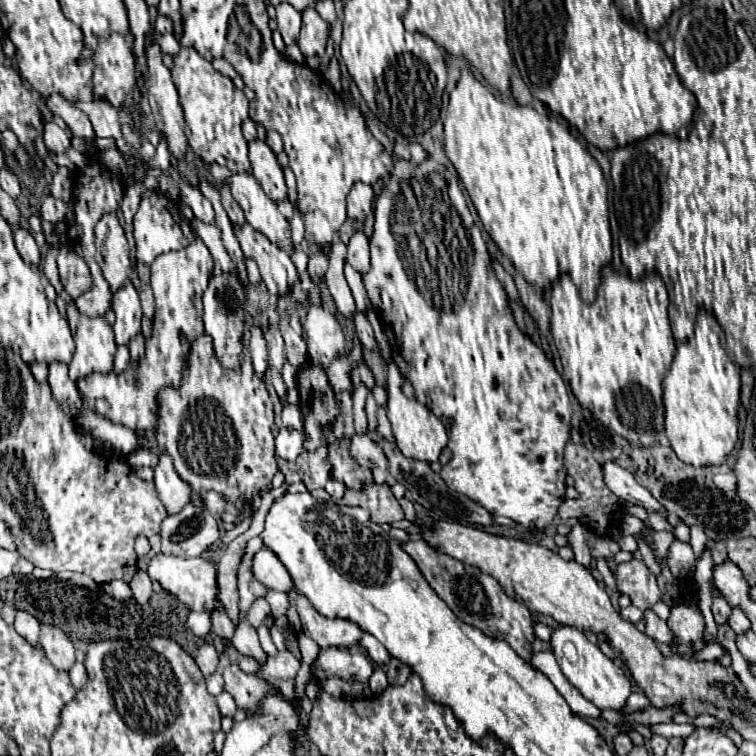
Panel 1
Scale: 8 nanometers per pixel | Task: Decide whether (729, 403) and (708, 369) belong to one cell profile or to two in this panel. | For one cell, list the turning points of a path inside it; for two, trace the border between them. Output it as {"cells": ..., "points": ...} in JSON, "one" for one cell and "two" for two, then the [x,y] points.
{"cells":"one","points":[[717,388]]}

